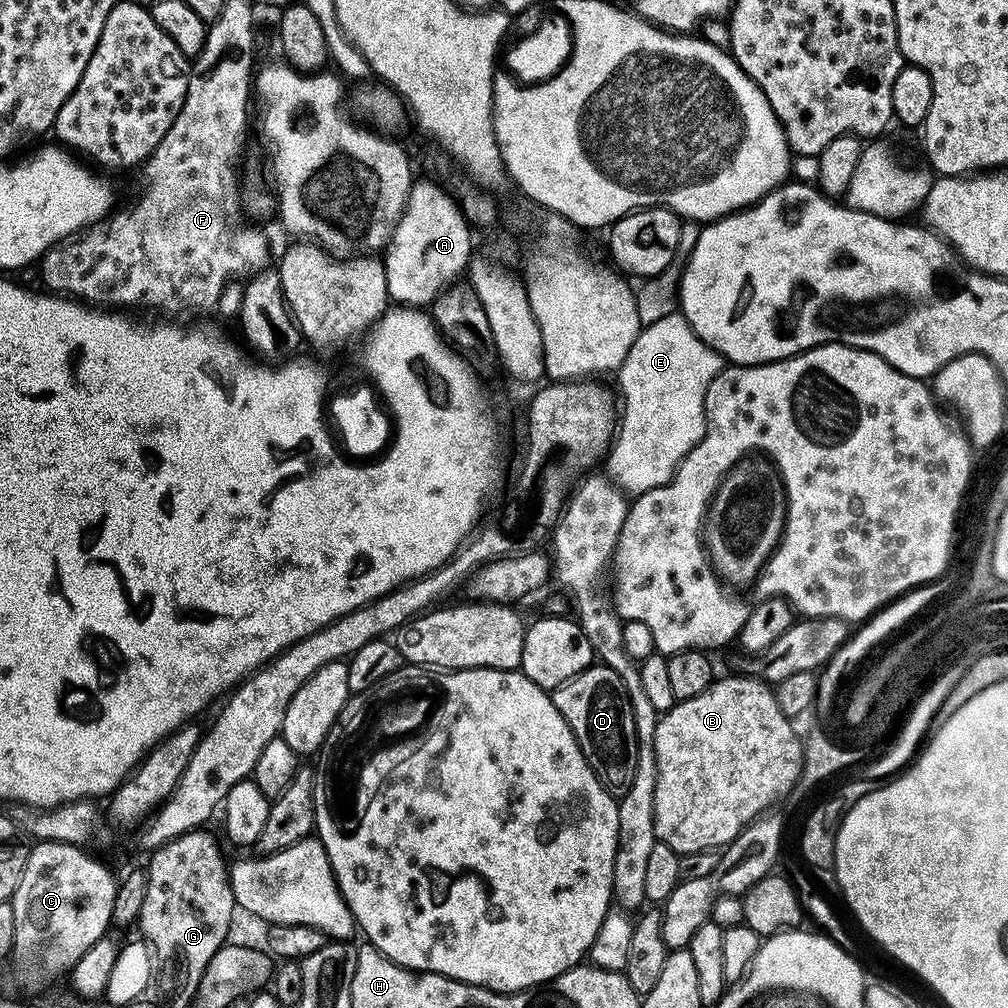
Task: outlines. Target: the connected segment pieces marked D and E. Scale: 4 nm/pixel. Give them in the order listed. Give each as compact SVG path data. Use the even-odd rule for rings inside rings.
M593 666L555 689L551 697L558 714L574 730L574 738L578 738L578 746L582 746L582 754L586 754L586 762L590 762L598 782L614 797L630 794L638 770L638 738L632 700L622 678L614 670Z
M673 314L668 317L659 317L654 319L652 325L645 327L640 333L638 342L634 342L634 350L630 350L630 354L626 358L626 362L618 373L620 379L620 388L618 387L618 396L622 401L622 415L618 420L618 431L615 441L610 449L610 455L607 457L606 464L612 467L610 471L610 479L621 492L629 497L645 496L650 490L658 490L662 486L666 486L676 477L676 471L680 469L683 460L692 453L695 448L702 442L702 438L708 429L706 422L706 394L710 390L710 386L714 382L714 378L718 378L718 374L724 371L726 361L724 357L717 354L713 348L706 346L706 342L702 342L702 338L698 338L698 334L694 334L694 330L690 326L690 322L682 314Z

